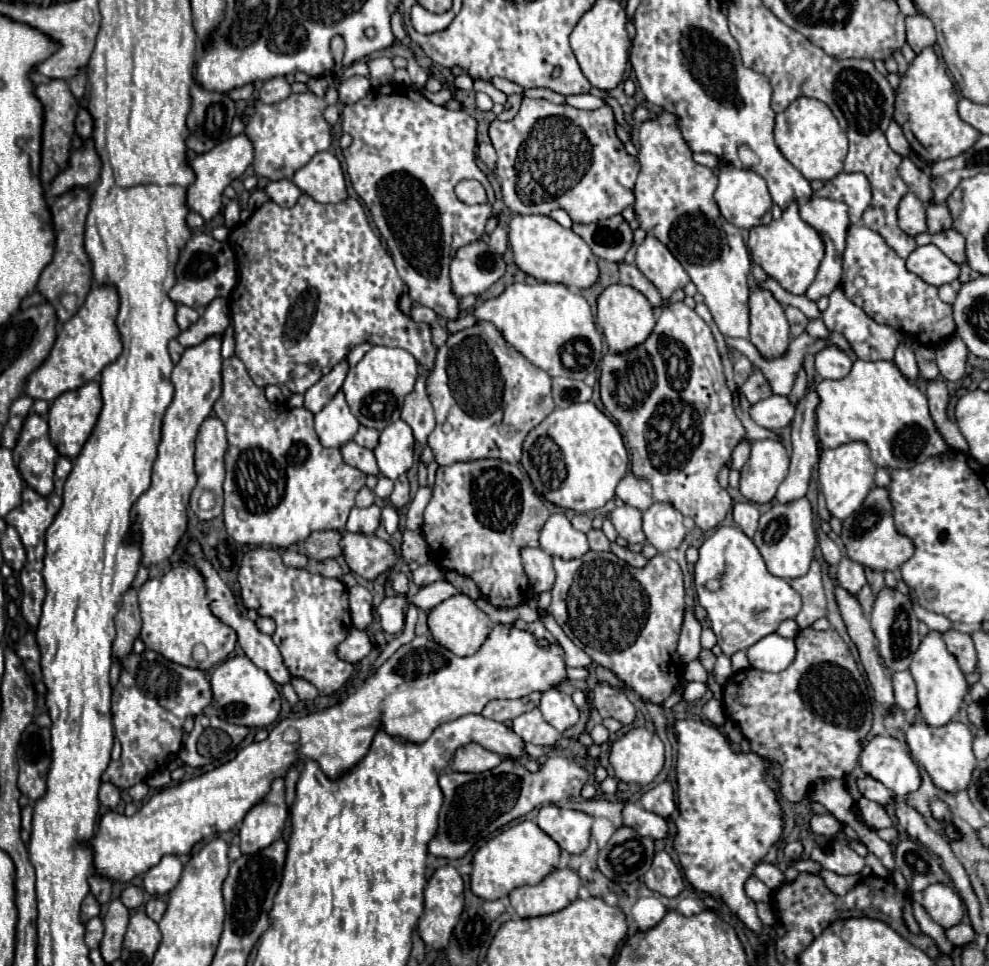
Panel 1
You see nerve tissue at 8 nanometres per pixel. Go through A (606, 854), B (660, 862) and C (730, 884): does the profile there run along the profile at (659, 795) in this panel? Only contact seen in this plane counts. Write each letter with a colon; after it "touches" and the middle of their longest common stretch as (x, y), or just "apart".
A: apart
B: apart
C: touches (675, 802)

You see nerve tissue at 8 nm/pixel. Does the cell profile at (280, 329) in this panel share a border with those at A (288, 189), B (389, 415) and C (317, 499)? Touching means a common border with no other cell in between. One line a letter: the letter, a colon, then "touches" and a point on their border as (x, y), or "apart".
A: touches (285, 206)
B: touches (401, 348)
C: touches (248, 372)

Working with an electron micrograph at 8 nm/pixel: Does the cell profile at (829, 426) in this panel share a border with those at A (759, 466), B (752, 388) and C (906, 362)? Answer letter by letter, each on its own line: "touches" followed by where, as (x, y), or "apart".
A: apart
B: apart
C: touches (903, 374)

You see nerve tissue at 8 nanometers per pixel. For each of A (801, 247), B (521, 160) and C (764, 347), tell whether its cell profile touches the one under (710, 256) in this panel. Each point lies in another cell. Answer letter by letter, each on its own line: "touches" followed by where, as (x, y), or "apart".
A: touches (748, 249)
B: touches (635, 180)
C: touches (748, 314)

